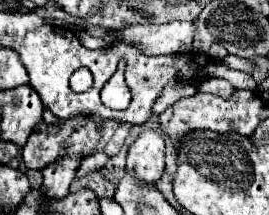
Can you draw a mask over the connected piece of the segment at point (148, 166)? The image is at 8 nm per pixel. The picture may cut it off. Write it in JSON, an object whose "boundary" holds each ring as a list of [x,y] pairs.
{"boundary":[[[147,128],[143,130],[135,142],[129,146],[127,168],[135,172],[143,182],[155,184],[165,168],[165,138],[159,130]]]}

